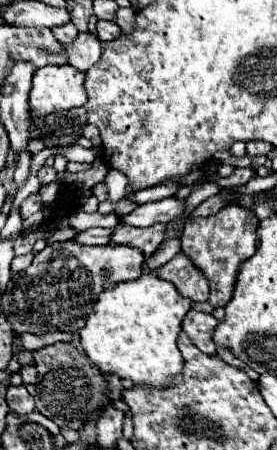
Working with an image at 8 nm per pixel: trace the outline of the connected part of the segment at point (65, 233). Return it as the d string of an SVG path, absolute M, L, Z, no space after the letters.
M65 226L65 228L59 228L59 230L53 230L51 238L47 240L47 244L55 244L55 242L67 242L67 240L75 240L75 236L79 234L79 230L71 228L71 226Z

